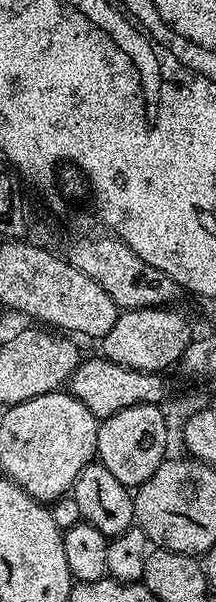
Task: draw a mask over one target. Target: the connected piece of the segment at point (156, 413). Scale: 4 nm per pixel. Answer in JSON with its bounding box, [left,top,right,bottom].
[96,403,169,488]

